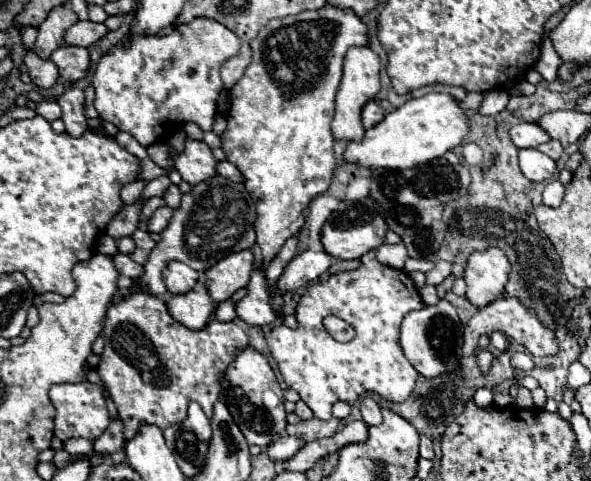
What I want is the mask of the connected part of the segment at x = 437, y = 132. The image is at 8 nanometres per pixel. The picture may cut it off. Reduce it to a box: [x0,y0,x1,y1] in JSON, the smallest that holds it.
[344,93,468,169]

